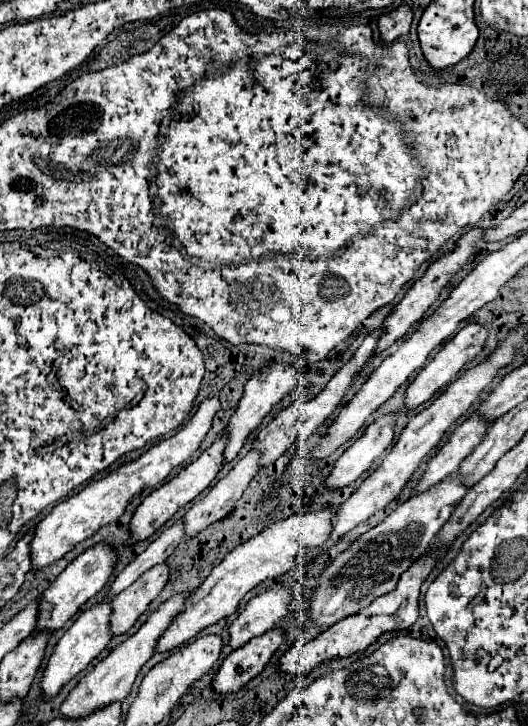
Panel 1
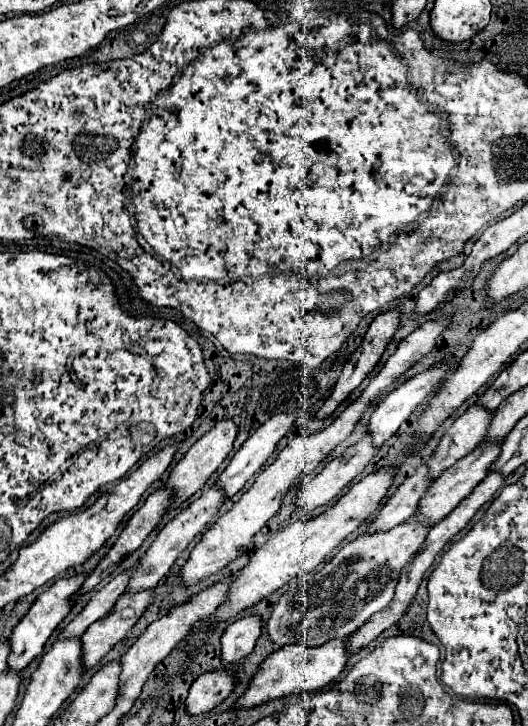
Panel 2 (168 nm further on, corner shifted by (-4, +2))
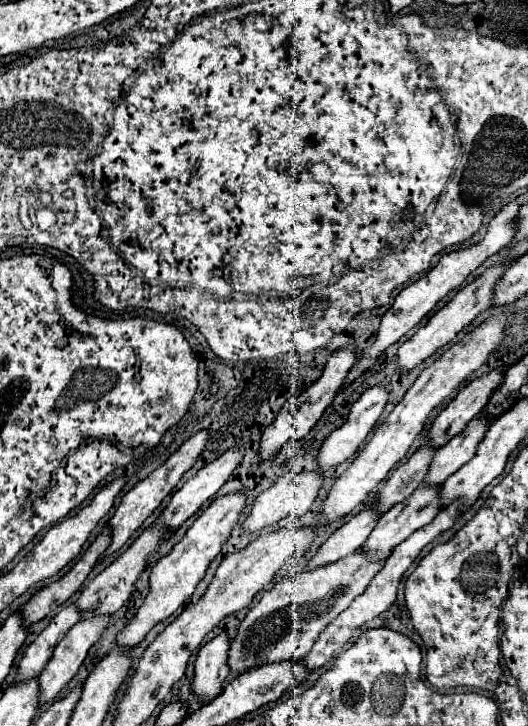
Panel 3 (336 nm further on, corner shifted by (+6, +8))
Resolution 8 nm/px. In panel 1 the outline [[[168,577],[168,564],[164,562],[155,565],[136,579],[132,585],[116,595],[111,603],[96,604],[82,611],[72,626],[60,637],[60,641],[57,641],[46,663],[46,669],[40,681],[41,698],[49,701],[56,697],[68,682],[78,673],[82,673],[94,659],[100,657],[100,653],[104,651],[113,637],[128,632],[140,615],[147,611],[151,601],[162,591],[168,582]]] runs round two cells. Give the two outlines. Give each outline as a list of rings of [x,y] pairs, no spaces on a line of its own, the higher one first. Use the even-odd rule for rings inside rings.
[[[164,562],[160,565],[155,565],[112,599],[110,603],[112,611],[109,617],[109,629],[112,637],[123,635],[123,633],[128,632],[133,627],[140,615],[147,611],[151,601],[162,591],[168,582],[168,577],[168,564]]]
[[[110,603],[96,604],[90,609],[82,611],[72,626],[60,637],[60,641],[57,641],[58,643],[46,663],[46,669],[44,669],[44,675],[40,681],[43,700],[49,701],[49,699],[56,697],[68,682],[74,679],[78,673],[82,673],[94,659],[100,657],[100,653],[113,638],[109,629],[111,611]]]

